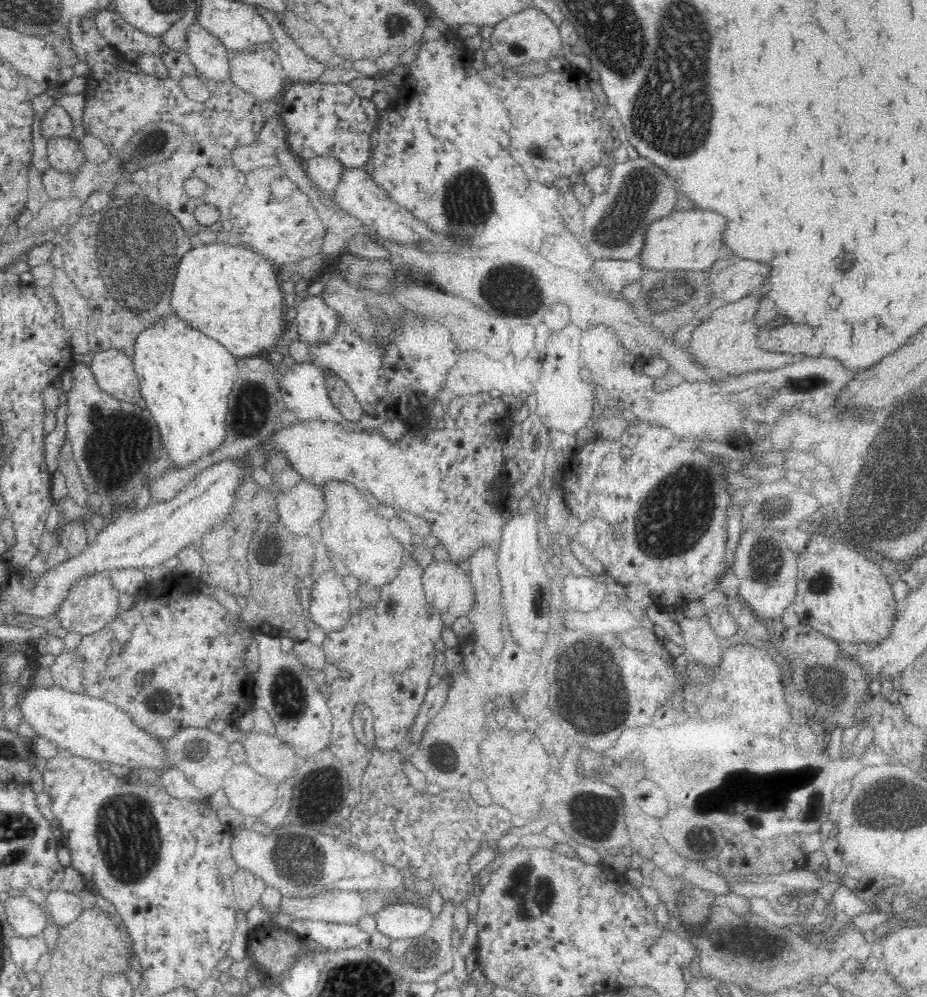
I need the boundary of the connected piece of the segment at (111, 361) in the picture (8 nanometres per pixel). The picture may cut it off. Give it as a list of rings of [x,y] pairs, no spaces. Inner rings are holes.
[[[115,348],[96,352],[91,355],[89,368],[93,371],[99,389],[127,403],[132,403],[136,398],[141,400],[133,360],[126,352]]]

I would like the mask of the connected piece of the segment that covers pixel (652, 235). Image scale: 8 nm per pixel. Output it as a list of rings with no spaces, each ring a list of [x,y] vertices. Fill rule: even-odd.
[[[700,208],[674,212],[648,225],[644,233],[642,250],[636,252],[634,268],[660,270],[668,280],[686,270],[710,268],[722,254],[724,244],[720,242],[724,228],[726,228],[726,218],[722,218],[718,212],[700,210]],[[682,226],[686,226],[686,230],[682,230]]]

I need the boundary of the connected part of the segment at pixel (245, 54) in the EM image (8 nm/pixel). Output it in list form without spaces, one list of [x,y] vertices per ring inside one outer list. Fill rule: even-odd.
[[[253,47],[232,54],[229,74],[234,84],[257,102],[277,100],[289,81],[279,54],[272,48]]]

